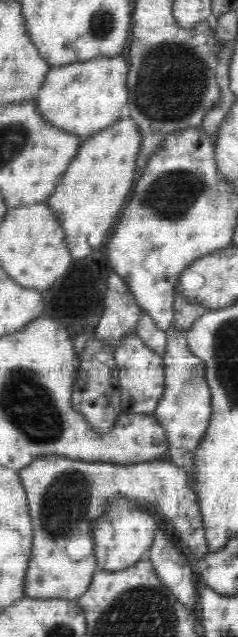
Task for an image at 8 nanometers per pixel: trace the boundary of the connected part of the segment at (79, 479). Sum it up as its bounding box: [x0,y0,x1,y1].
[19,457,210,599]

